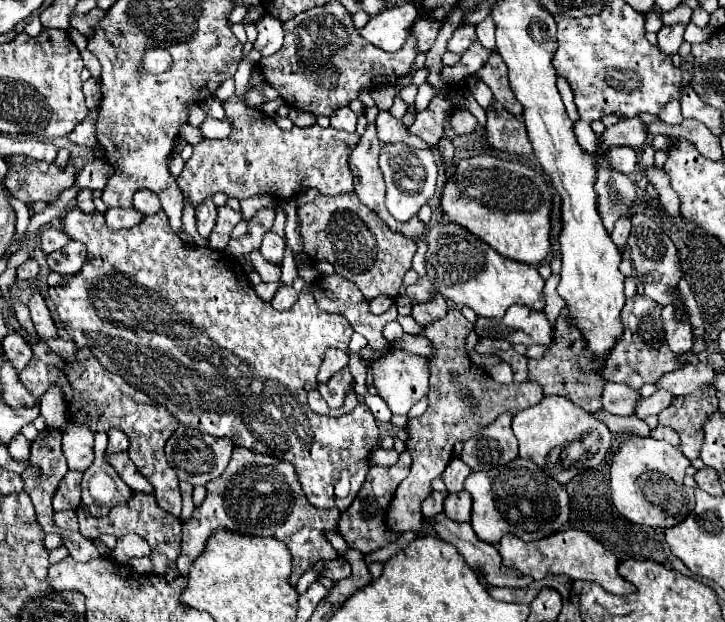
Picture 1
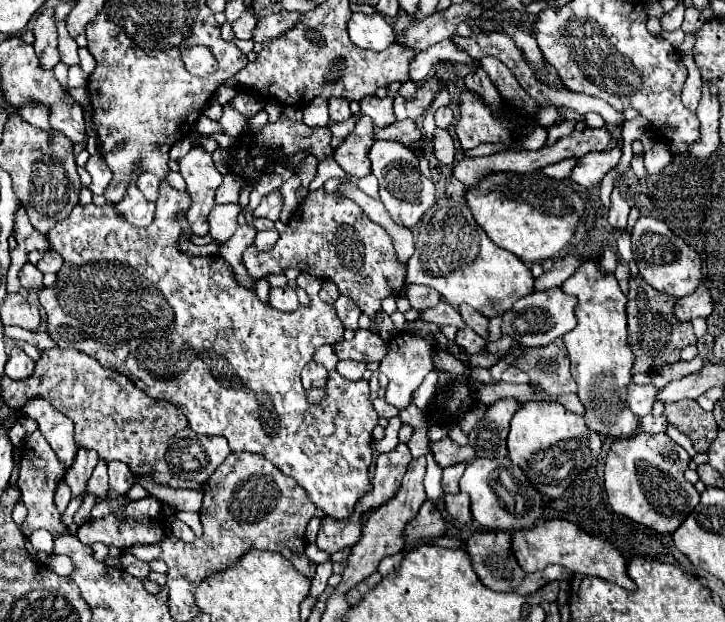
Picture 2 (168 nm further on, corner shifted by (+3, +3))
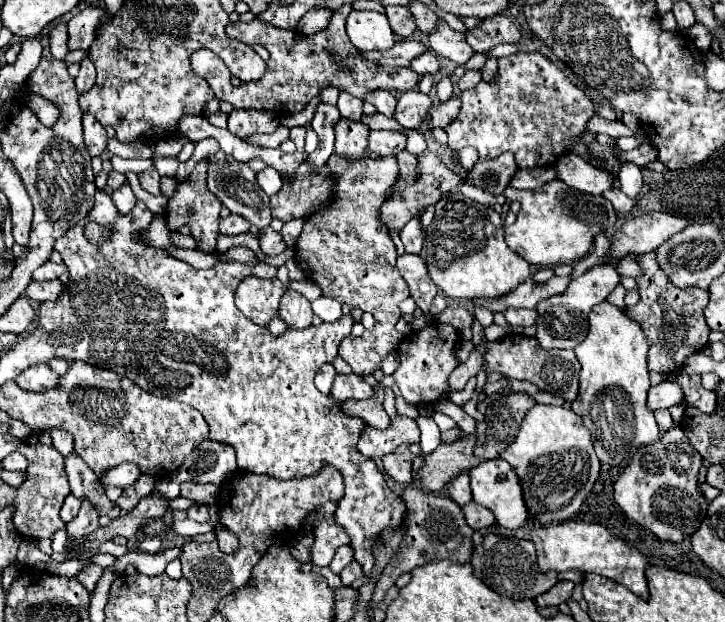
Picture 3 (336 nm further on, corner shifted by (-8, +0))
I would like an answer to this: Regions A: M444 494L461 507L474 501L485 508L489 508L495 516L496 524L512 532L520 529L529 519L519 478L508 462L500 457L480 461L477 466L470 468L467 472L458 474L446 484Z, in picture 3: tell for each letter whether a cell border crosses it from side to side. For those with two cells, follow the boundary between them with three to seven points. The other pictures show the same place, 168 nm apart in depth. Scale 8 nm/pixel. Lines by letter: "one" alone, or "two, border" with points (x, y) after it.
A: two, border (467, 472), (469, 486), (472, 500)

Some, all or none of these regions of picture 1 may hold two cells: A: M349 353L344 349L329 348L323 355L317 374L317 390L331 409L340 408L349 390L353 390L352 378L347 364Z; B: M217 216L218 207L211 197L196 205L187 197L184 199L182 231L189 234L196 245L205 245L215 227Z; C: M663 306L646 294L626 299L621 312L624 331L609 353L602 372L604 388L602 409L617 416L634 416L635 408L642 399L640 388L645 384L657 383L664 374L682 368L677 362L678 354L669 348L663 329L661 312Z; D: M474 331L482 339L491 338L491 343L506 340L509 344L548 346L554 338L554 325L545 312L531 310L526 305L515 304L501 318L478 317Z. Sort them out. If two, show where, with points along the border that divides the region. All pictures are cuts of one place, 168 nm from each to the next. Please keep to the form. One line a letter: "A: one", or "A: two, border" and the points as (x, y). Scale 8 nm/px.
A: two, border (346, 367), (336, 371), (325, 381), (318, 383)
B: two, border (196, 205), (194, 212), (195, 229), (206, 240)
C: two, border (604, 381), (626, 383), (639, 390)
D: one

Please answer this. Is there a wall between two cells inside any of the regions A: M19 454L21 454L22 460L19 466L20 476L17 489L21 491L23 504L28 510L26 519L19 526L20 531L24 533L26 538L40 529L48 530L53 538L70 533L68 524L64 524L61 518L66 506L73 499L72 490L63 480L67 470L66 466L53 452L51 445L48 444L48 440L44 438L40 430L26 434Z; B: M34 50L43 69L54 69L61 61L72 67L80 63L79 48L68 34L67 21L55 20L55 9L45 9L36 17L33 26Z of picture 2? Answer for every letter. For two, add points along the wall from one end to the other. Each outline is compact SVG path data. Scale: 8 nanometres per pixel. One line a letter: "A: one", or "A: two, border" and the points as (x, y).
A: two, border (62, 480), (57, 484), (53, 498), (55, 507), (60, 514)
B: two, border (58, 23), (56, 25), (56, 47), (61, 60)

